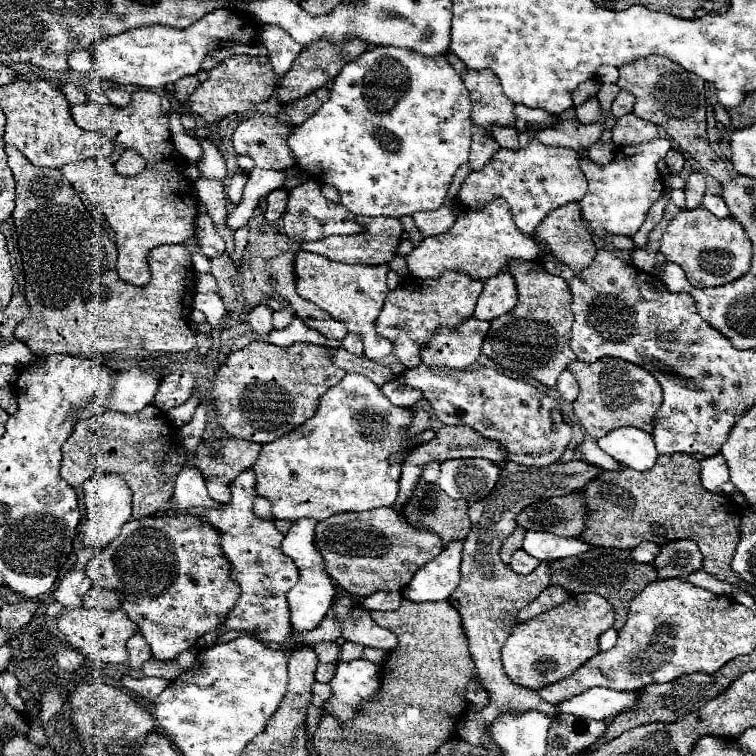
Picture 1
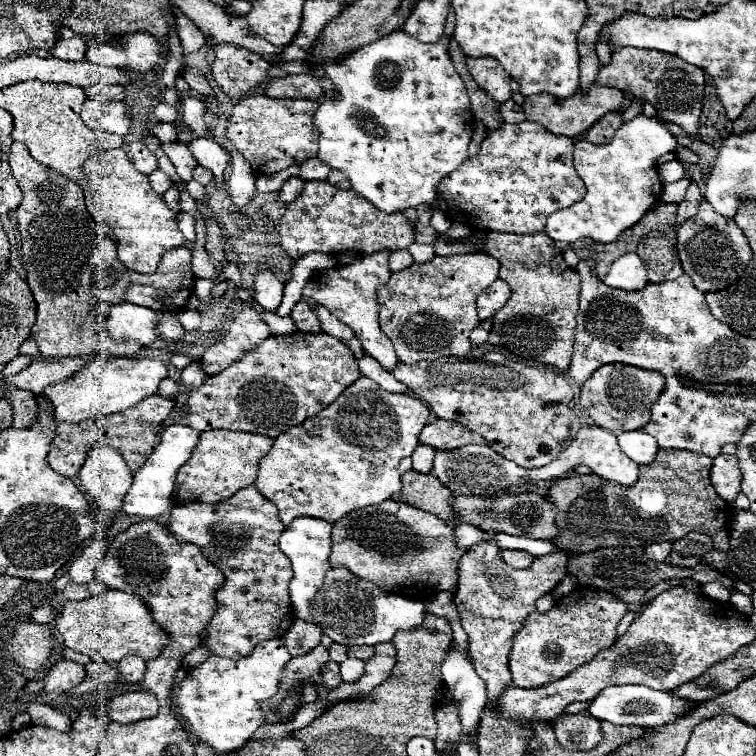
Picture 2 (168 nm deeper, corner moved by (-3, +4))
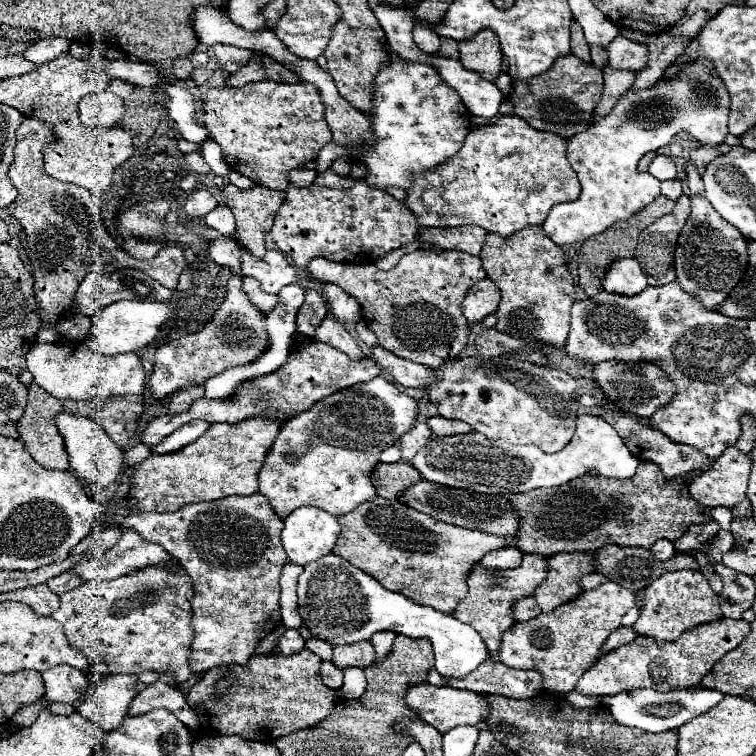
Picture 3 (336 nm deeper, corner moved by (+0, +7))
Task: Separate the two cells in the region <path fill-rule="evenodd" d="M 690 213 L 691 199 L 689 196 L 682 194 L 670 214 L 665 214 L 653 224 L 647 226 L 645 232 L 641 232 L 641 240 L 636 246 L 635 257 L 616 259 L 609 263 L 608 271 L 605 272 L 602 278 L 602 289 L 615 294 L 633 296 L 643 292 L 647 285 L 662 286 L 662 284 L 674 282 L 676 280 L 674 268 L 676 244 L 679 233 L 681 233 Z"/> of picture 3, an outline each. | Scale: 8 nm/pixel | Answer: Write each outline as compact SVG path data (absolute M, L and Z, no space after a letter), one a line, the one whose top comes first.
M682 194L676 201L674 210L670 214L665 214L659 220L650 224L645 228L645 232L641 232L641 240L636 246L635 259L638 260L641 269L645 273L648 285L662 286L676 280L676 271L674 268L674 253L678 241L679 233L683 229L683 225L691 213L691 199L689 196Z
M634 257L612 261L602 278L602 289L625 296L637 295L647 285L647 277Z

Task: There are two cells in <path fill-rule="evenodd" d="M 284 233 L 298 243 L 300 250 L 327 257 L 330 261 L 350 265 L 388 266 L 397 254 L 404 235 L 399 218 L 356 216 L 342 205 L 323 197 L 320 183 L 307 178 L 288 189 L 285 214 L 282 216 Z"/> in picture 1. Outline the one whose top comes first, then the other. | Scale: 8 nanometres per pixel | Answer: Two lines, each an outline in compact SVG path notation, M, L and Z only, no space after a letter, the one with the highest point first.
M307 178L296 187L288 189L286 210L281 222L284 233L291 237L292 241L300 244L302 241L317 241L330 236L356 234L362 231L362 225L356 223L355 218L356 215L350 214L342 205L325 199L320 183Z
M356 216L356 223L362 225L362 231L353 235L337 235L318 239L317 241L302 241L298 244L300 250L327 257L330 261L350 265L388 266L397 254L397 248L404 235L403 225L399 218Z

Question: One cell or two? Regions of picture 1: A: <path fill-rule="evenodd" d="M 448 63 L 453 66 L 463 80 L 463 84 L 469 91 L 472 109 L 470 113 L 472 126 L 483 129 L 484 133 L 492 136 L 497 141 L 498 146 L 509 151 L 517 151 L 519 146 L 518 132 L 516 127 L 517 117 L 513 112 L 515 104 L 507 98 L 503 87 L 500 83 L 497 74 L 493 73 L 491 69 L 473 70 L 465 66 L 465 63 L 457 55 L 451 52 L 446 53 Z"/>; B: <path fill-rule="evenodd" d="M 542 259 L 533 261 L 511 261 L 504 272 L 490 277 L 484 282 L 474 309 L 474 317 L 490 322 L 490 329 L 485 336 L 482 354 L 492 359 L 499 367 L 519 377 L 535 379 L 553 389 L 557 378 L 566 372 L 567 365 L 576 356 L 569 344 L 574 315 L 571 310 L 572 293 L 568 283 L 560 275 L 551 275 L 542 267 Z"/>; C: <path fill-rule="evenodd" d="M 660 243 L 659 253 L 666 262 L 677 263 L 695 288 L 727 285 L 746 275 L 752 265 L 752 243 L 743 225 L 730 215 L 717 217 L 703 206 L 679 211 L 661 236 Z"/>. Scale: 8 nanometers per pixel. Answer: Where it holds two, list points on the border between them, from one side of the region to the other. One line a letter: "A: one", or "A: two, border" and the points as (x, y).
A: two, border (513, 128), (511, 126), (497, 126), (492, 131), (492, 136)
B: two, border (507, 268), (516, 283), (517, 301), (507, 312), (489, 321)
C: one

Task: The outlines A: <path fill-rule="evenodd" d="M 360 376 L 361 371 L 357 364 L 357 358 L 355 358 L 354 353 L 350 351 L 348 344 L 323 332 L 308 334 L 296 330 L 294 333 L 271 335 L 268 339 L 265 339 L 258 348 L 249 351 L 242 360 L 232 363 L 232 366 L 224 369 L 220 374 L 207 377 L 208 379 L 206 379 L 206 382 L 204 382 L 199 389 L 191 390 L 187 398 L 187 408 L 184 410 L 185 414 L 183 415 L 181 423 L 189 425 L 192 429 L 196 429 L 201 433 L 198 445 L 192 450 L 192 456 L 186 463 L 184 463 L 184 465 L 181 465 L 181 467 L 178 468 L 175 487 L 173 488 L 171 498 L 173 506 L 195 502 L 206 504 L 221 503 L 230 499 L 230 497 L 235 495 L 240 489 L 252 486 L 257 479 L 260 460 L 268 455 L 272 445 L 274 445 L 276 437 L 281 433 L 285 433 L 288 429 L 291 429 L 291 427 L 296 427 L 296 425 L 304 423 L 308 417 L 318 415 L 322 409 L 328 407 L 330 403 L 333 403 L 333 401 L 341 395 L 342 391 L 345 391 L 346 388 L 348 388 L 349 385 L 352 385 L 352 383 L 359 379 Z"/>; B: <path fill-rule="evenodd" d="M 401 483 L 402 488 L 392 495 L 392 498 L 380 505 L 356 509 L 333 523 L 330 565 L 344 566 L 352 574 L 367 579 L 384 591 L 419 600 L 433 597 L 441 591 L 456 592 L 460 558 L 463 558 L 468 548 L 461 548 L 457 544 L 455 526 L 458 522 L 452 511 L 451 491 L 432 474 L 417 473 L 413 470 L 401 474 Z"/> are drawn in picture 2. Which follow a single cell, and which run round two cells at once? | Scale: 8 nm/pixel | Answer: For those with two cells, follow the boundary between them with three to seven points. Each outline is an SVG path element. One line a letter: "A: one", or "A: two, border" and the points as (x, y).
A: two, border (201, 432), (210, 429), (240, 430), (266, 434), (274, 440)
B: two, border (391, 499), (416, 506), (455, 525)

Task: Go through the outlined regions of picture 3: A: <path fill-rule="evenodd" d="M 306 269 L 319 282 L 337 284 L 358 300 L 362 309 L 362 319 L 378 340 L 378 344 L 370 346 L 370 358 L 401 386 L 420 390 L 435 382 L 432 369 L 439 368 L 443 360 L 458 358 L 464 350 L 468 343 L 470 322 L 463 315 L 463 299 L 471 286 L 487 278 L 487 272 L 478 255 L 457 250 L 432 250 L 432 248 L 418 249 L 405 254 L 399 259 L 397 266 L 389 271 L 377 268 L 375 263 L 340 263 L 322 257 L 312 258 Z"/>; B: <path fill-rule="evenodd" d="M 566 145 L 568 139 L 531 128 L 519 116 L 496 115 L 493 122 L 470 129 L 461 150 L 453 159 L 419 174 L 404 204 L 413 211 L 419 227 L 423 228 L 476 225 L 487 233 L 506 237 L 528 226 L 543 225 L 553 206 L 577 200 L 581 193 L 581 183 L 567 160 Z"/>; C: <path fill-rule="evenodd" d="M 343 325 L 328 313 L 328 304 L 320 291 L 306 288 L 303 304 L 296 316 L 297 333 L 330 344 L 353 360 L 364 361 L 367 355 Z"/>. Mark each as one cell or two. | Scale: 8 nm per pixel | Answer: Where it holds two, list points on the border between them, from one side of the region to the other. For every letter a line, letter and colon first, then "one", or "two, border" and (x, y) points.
A: two, border (378, 342), (382, 347), (389, 349), (396, 355), (420, 362), (431, 369)
B: one
C: two, border (329, 314), (314, 331), (314, 338)

